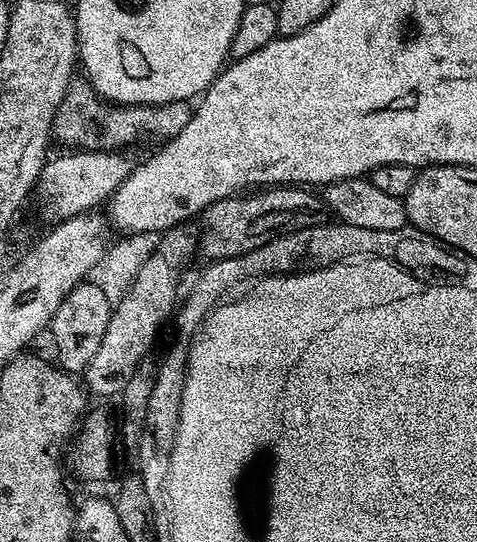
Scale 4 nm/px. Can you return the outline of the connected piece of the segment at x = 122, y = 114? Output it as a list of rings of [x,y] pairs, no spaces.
[[[88,82],[70,84],[63,100],[55,110],[52,139],[66,144],[69,150],[86,152],[116,152],[129,150],[132,144],[160,145],[175,138],[193,116],[190,101],[166,104],[114,104],[102,98]]]

